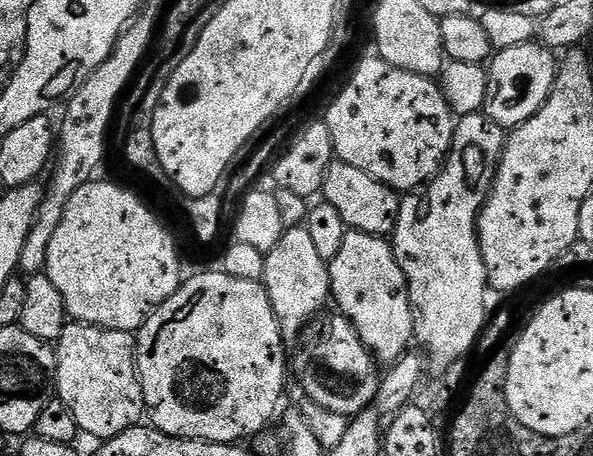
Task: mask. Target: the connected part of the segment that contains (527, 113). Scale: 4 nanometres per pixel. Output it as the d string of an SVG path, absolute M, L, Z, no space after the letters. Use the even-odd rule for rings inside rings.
M531 41L497 50L487 64L486 99L483 114L501 129L511 131L541 109L556 81L558 59L553 50ZM556 57L556 58L555 58Z

